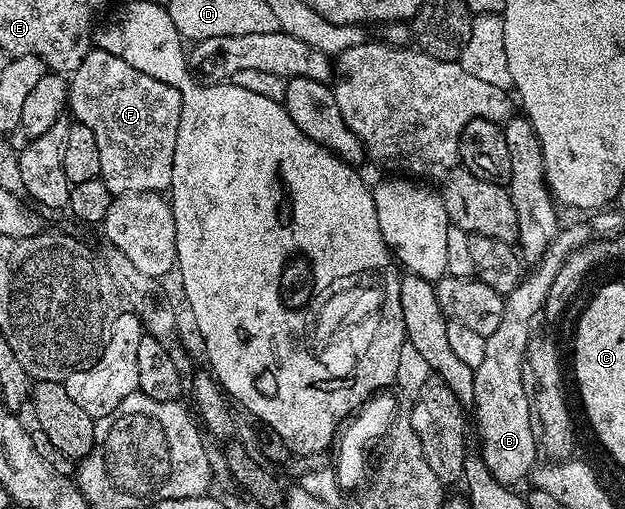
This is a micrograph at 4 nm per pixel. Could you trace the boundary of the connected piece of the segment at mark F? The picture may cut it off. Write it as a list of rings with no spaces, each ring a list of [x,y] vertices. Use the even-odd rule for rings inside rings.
[[[94,47],[91,48],[88,55],[84,55],[84,63],[80,63],[80,67],[69,74],[68,109],[77,124],[89,127],[92,130],[92,135],[96,135],[96,147],[100,151],[101,178],[110,193],[115,195],[124,193],[162,193],[169,190],[172,183],[172,155],[176,155],[176,135],[180,131],[180,119],[182,118],[182,96],[180,91],[176,91],[176,87],[168,87],[168,83],[160,83],[160,79],[152,79],[152,75],[144,75],[144,71],[136,71],[136,67],[124,63],[124,59],[116,59],[116,55]]]

